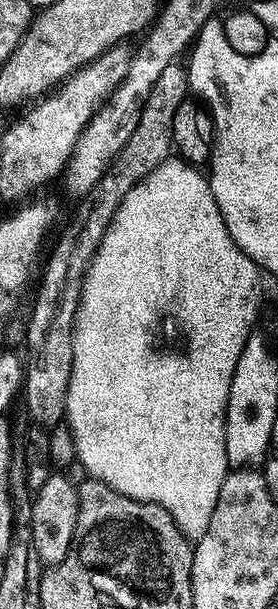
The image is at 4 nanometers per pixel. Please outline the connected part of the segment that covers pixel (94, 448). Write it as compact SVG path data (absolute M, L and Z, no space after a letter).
M169 156L161 164L157 164L157 168L153 168L149 171L147 177L142 178L142 180L127 193L125 198L121 200L119 207L109 224L109 228L105 232L105 236L101 240L101 244L93 256L93 260L87 265L87 275L83 277L83 287L81 288L79 307L75 313L75 326L73 328L73 372L71 373L71 379L69 380L67 412L65 415L65 425L71 430L71 435L75 441L75 457L78 465L80 467L83 465L84 468L87 469L86 473L97 481L110 482L111 487L117 492L121 492L133 500L152 502L161 508L165 508L165 512L174 514L177 528L188 538L188 540L197 540L201 536L205 536L205 528L209 528L209 516L213 516L213 508L219 499L221 484L227 479L229 473L229 465L226 456L226 412L227 401L229 400L230 394L230 382L233 380L234 368L237 366L238 358L241 356L241 352L246 346L247 338L250 337L256 329L255 321L259 318L259 286L255 281L261 277L259 265L249 256L245 256L245 252L241 252L241 248L237 248L233 236L229 236L229 228L225 228L225 220L217 208L217 200L213 200L213 192L211 191L211 183L208 175L204 173L204 171L202 174L199 170L202 169L193 168L192 163L178 156Z

